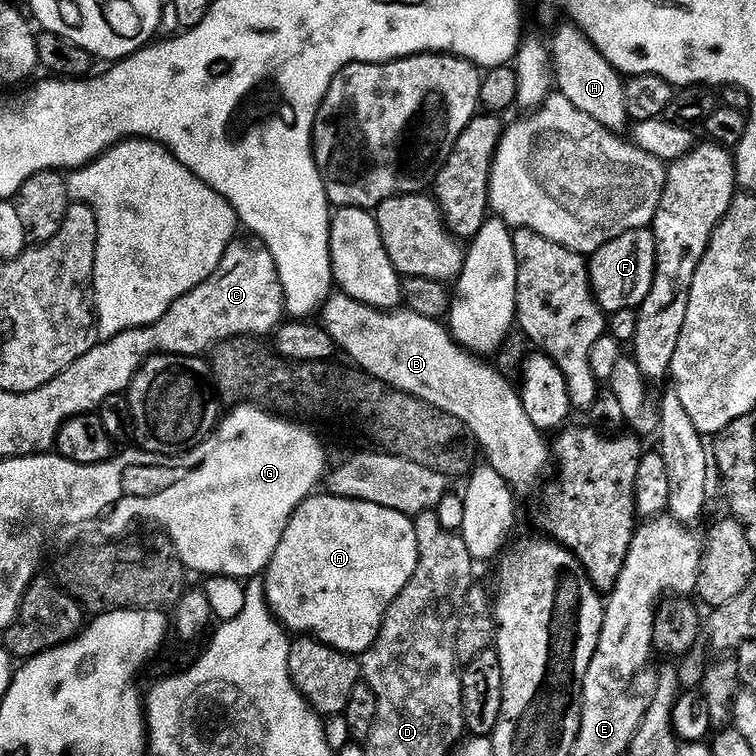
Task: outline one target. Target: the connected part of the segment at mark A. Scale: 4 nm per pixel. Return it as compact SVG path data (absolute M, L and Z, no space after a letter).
M313 494L301 502L298 510L290 518L286 530L282 534L282 542L278 542L278 550L274 550L274 558L268 563L268 571L263 573L264 593L268 598L273 616L292 634L307 634L329 644L334 650L347 652L349 656L359 657L370 650L370 646L378 638L382 624L390 606L402 594L402 590L410 582L414 570L418 566L419 548L418 534L413 517L402 514L398 510L386 510L386 506L374 506L374 502L351 500L331 494Z

